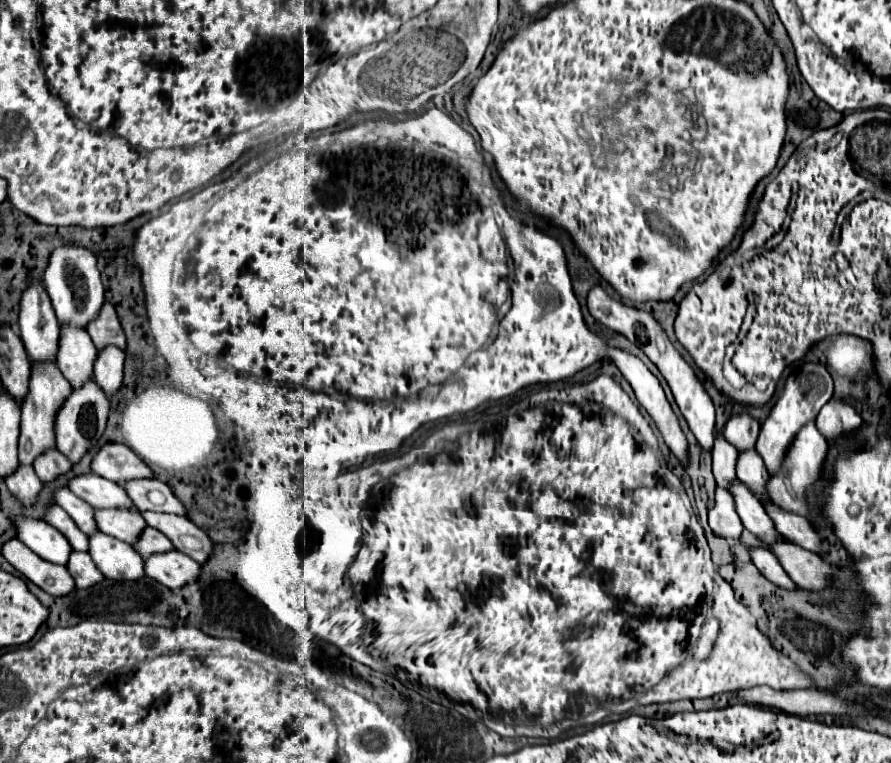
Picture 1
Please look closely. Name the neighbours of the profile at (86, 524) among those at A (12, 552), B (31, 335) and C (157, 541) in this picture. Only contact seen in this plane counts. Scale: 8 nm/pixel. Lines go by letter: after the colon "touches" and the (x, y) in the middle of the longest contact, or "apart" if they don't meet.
A: apart
B: apart
C: apart

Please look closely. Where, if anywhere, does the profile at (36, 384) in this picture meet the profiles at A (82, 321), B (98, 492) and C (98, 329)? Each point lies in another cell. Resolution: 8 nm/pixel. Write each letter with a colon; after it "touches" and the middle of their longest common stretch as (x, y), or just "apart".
A: apart
B: apart
C: apart

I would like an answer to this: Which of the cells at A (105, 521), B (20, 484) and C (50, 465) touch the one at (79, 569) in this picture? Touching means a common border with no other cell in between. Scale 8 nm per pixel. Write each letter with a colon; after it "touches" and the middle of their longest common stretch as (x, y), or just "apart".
A: apart
B: apart
C: apart

